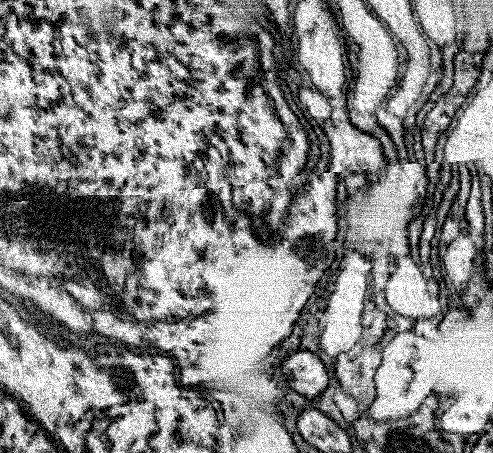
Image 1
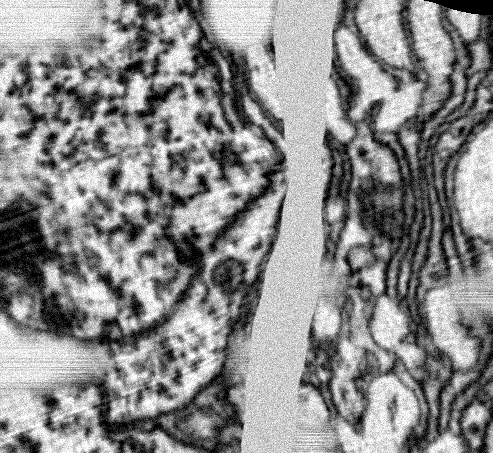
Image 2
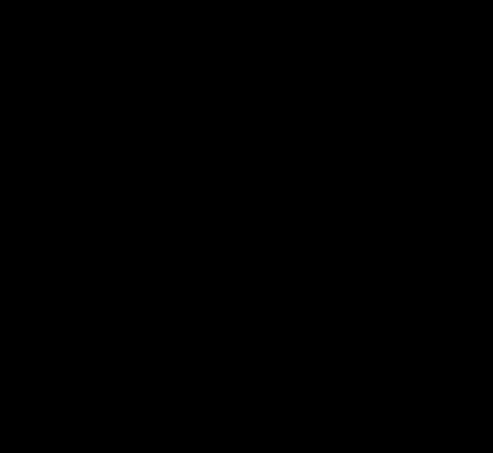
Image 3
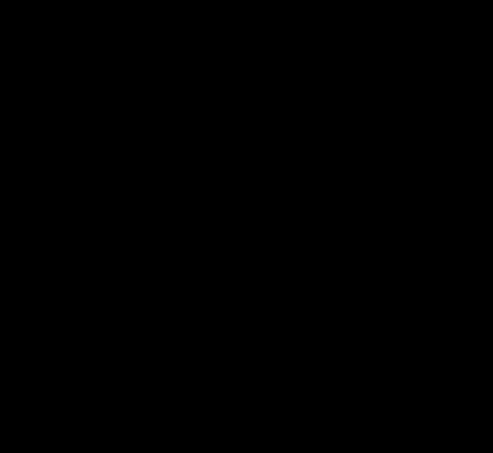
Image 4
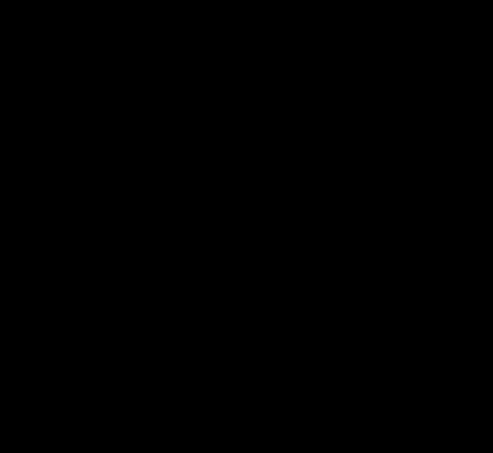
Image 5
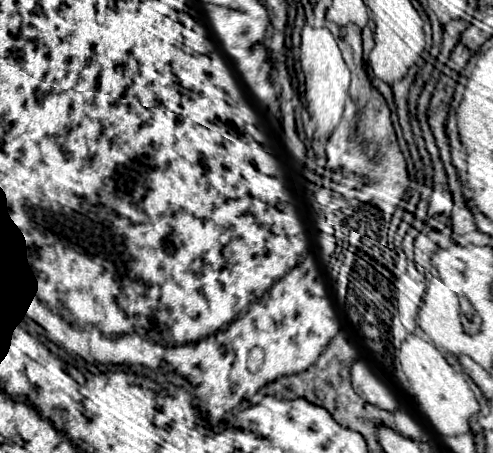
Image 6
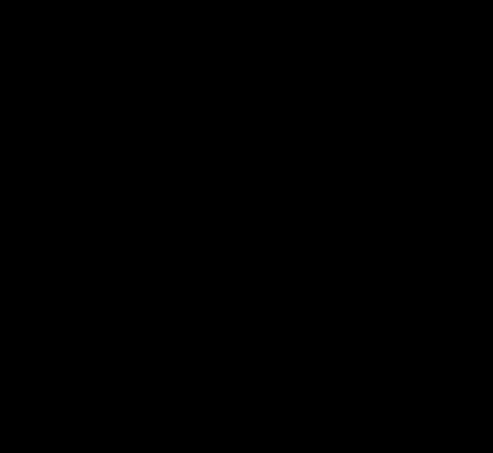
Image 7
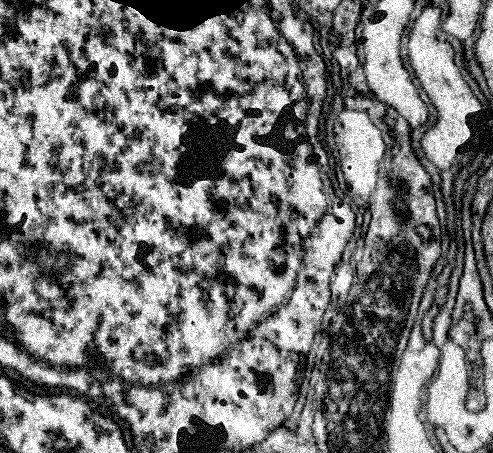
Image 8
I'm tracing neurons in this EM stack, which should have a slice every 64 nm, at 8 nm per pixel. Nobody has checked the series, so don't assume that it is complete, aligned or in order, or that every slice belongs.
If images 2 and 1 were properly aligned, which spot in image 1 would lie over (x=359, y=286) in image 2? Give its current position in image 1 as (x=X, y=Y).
(x=385, y=255)

